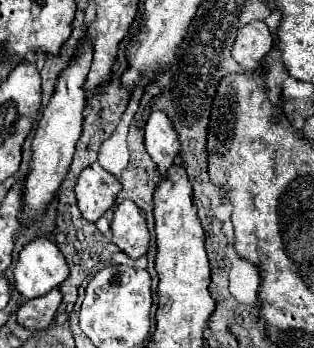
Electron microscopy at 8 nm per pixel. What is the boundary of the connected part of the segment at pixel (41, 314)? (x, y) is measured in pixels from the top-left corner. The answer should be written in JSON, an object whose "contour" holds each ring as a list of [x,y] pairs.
{"contour":[[[54,288],[40,298],[22,302],[22,306],[16,312],[16,320],[20,326],[30,328],[30,330],[48,328],[50,322],[54,320],[54,314],[56,314],[60,302],[62,302],[62,294],[58,288]]]}

